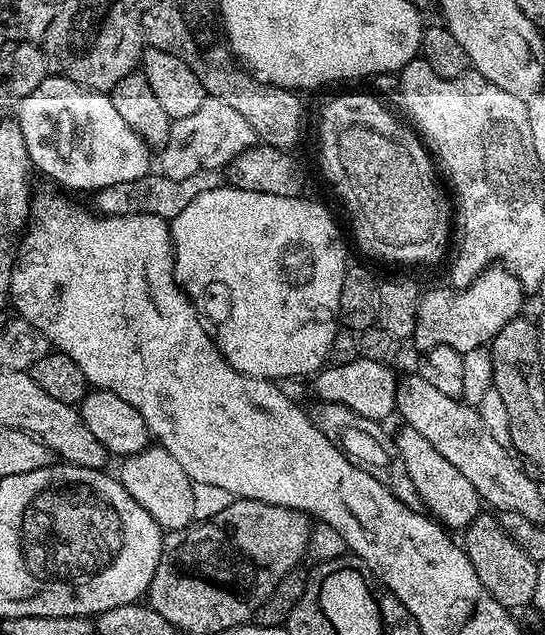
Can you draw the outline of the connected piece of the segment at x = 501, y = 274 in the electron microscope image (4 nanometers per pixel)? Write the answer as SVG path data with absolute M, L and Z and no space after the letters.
M495 266L484 271L472 284L462 290L450 286L424 291L419 298L417 322L413 343L420 353L428 352L433 346L453 346L458 352L490 345L491 339L508 322L520 315L525 289L512 272Z

